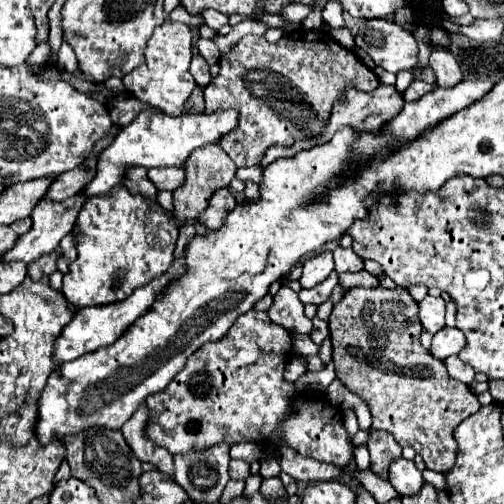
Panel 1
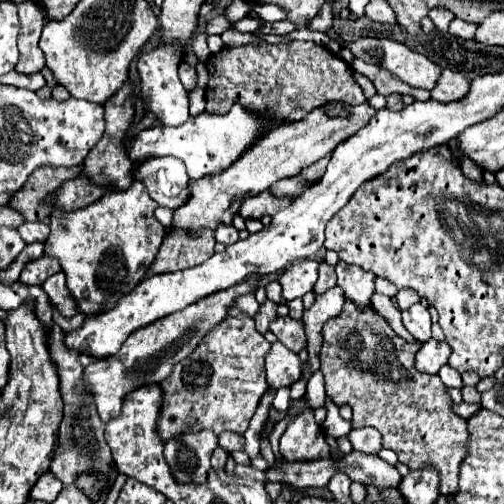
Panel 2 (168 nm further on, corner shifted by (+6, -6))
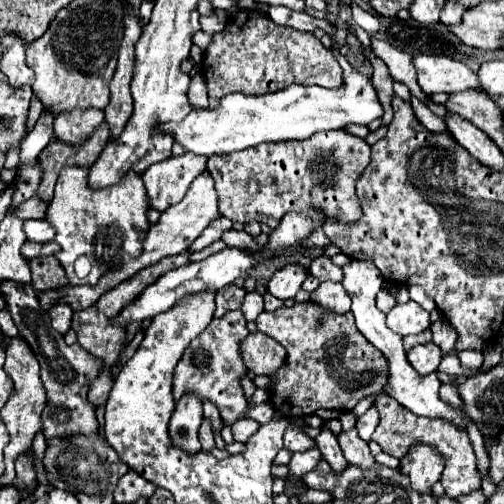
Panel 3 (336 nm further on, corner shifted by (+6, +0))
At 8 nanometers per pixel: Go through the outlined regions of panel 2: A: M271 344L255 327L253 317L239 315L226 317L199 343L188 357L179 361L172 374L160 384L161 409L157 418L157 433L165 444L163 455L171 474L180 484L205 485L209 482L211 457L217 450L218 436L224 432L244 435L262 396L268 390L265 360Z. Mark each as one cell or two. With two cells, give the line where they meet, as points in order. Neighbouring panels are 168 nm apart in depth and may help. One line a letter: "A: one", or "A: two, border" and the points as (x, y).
A: two, border (217, 436), (208, 429), (197, 433), (184, 431), (165, 444)

